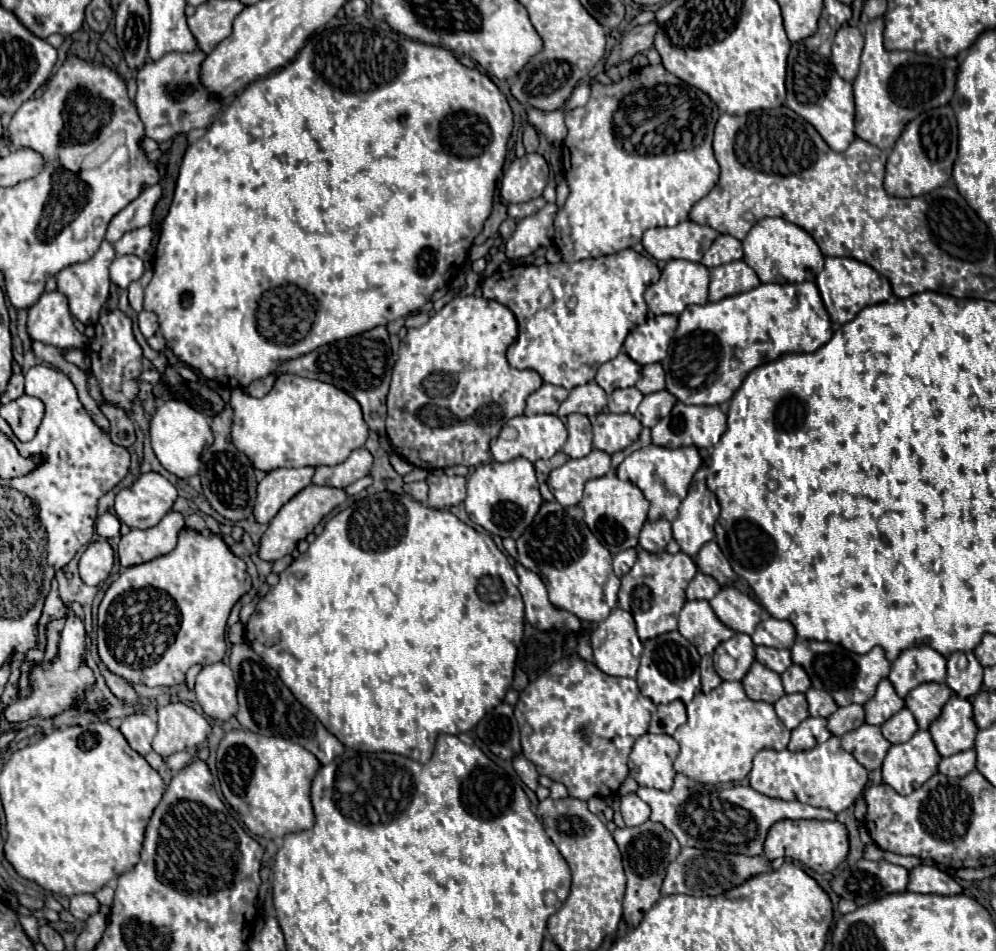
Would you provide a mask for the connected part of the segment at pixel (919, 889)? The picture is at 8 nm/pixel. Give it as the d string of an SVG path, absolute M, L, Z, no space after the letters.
M918 865L908 871L906 889L914 893L936 893L936 895L954 895L960 891L956 881L948 873L926 865Z

